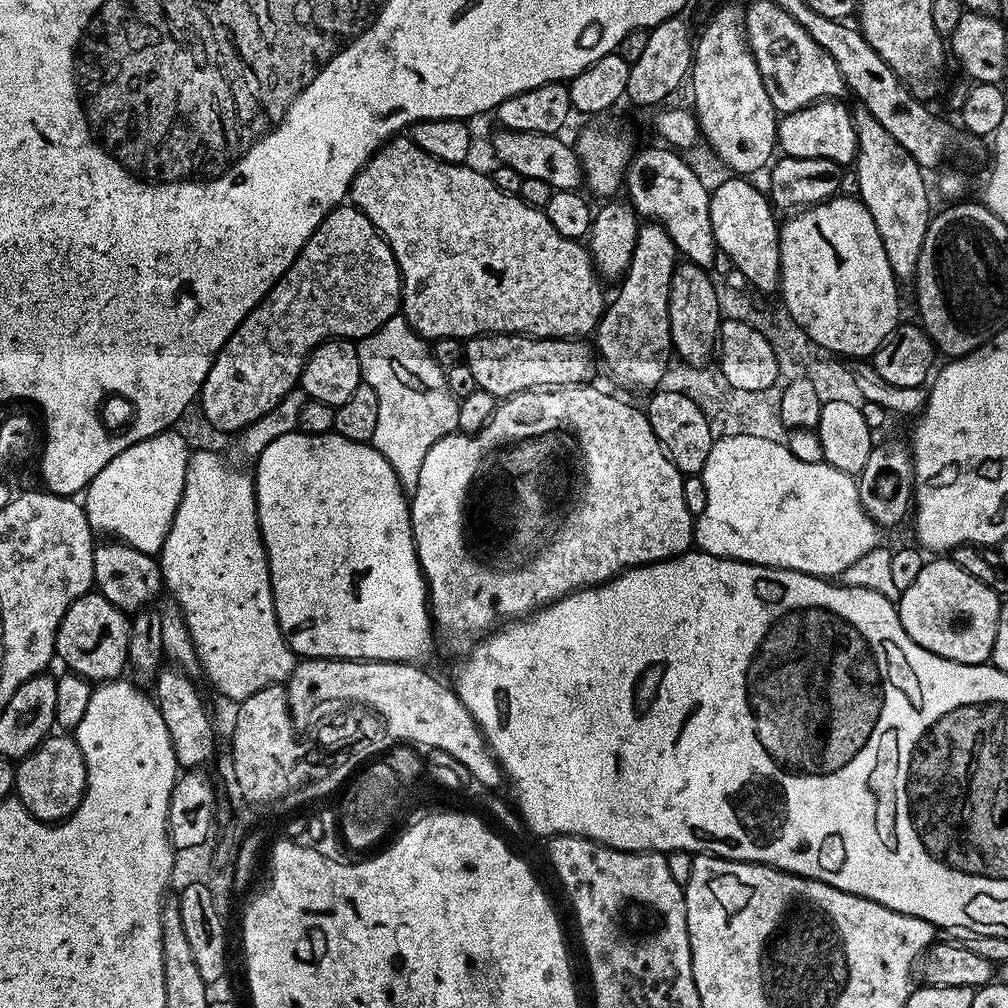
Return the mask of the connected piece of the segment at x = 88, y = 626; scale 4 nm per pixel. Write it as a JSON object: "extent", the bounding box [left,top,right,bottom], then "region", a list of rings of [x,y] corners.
{"extent":[55,590,130,682],"region":[[[89,590],[85,596],[79,596],[66,610],[62,622],[58,626],[56,635],[55,655],[64,659],[63,667],[70,672],[76,672],[79,676],[93,682],[107,682],[115,680],[121,675],[123,668],[129,667],[128,662],[128,626],[130,620],[119,608],[114,607],[105,596],[95,590]]]}

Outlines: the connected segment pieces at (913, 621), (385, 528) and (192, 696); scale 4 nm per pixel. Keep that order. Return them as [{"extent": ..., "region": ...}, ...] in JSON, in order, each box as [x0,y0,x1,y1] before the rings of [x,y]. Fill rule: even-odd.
[{"extent":[899,558,1002,664],"region":[[[932,558],[925,563],[922,574],[918,574],[917,580],[905,592],[899,593],[900,621],[906,634],[910,634],[910,638],[914,638],[918,646],[954,662],[986,664],[992,659],[994,634],[1002,603],[1000,595],[1001,593],[992,585],[978,582],[978,578],[966,574],[966,570],[959,568],[950,558]]]},{"extent":[254,430,434,664],"region":[[[297,430],[282,434],[282,438],[274,438],[274,442],[270,442],[270,446],[266,446],[266,450],[262,450],[262,454],[255,457],[254,464],[256,509],[264,549],[268,555],[274,610],[284,640],[297,657],[313,660],[393,660],[403,664],[420,662],[423,661],[423,656],[430,655],[434,625],[428,607],[428,581],[424,579],[424,571],[420,568],[414,546],[410,500],[384,455],[372,447],[371,443],[363,444],[350,438],[342,438],[334,430],[322,434],[306,434]]]},{"extent":[154,666,216,770],"region":[[[164,666],[156,673],[154,683],[154,699],[162,714],[162,722],[166,722],[166,730],[170,730],[177,765],[184,770],[203,769],[204,763],[216,752],[216,728],[208,717],[208,708],[204,705],[199,690],[196,689],[197,681],[187,676],[181,668]]]}]

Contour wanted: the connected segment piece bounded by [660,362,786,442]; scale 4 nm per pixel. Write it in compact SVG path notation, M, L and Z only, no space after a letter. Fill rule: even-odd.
M673 362L660 379L660 388L665 392L686 394L686 398L693 400L698 410L706 414L706 422L710 422L713 437L750 434L750 438L766 438L770 442L785 439L786 429L780 413L779 387L773 386L761 392L737 390L735 386L730 386L730 382L726 382L719 367Z

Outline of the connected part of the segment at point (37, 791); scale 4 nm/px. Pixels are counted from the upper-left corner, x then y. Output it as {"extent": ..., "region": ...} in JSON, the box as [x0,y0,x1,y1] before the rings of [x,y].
{"extent":[15,734,88,822],"region":[[[49,734],[29,756],[15,765],[15,799],[24,804],[34,818],[45,822],[59,822],[72,816],[74,810],[80,808],[88,785],[88,762],[81,741],[76,741],[72,734],[56,735]]]}

